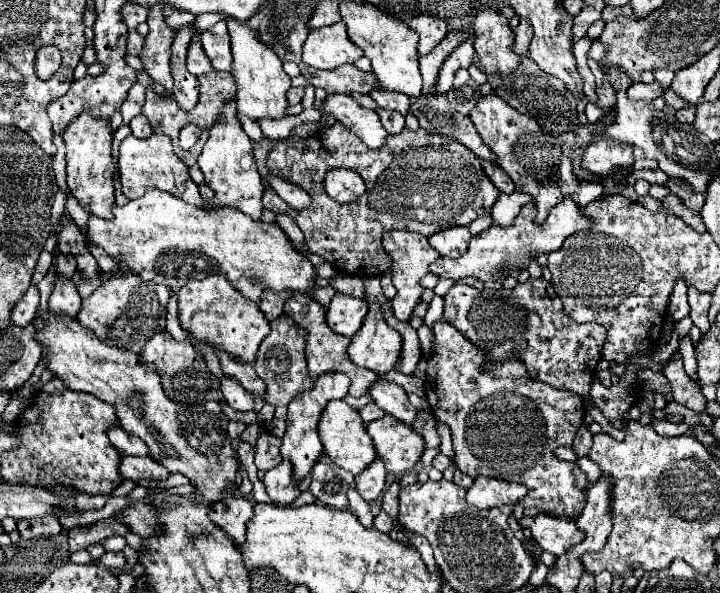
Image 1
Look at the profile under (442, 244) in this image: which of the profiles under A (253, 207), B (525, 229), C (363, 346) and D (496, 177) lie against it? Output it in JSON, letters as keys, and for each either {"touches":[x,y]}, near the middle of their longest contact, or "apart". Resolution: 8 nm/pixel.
{"A":"apart","B":{"touches":[460,255]},"C":"apart","D":"apart"}

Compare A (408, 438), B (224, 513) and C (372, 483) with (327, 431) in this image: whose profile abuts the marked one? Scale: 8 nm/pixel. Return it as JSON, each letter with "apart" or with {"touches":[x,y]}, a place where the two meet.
{"A":{"touches":[372,441]},"B":"apart","C":{"touches":[366,467]}}

